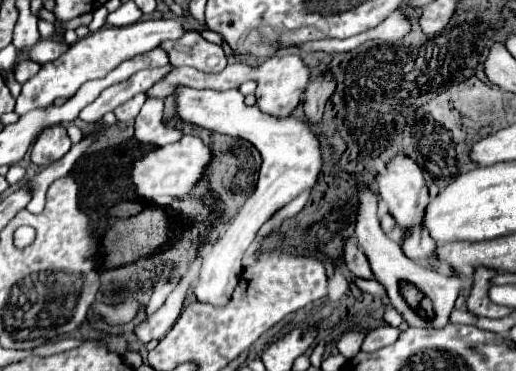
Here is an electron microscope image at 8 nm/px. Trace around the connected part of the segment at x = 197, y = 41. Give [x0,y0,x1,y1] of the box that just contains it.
[162,30,228,72]

